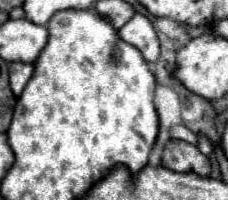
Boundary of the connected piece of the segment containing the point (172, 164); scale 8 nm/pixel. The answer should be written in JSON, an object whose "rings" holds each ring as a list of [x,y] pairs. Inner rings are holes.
{"rings":[[[168,139],[162,149],[162,167],[180,171],[180,173],[198,173],[198,175],[210,175],[210,159],[198,151],[196,145]]]}

